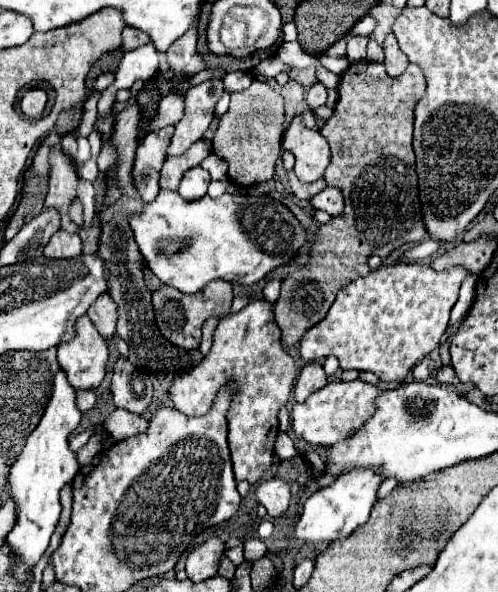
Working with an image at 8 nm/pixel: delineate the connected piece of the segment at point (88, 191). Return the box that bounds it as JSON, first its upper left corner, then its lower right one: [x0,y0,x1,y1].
[76,179,96,227]

